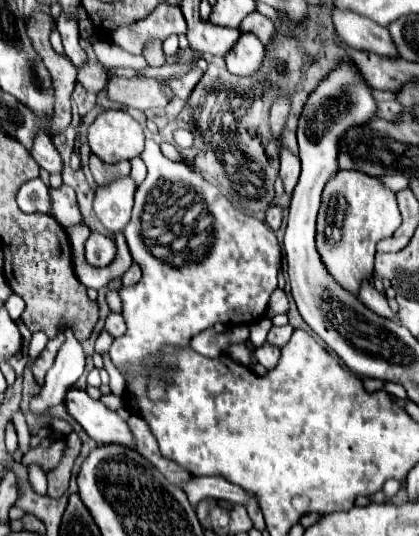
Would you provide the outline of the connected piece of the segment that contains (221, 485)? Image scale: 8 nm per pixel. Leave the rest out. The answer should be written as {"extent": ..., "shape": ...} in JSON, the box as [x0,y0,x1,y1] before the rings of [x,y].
{"extent":[181,476,263,518],"shape":[[[199,476],[199,478],[191,478],[187,482],[181,484],[181,488],[185,490],[185,494],[189,496],[189,502],[193,506],[197,506],[203,498],[227,498],[231,502],[239,502],[247,508],[249,514],[257,514],[257,518],[263,518],[263,514],[259,514],[259,506],[255,506],[255,502],[251,502],[251,494],[239,490],[239,486],[231,486],[227,480],[219,478],[219,476]]]}

